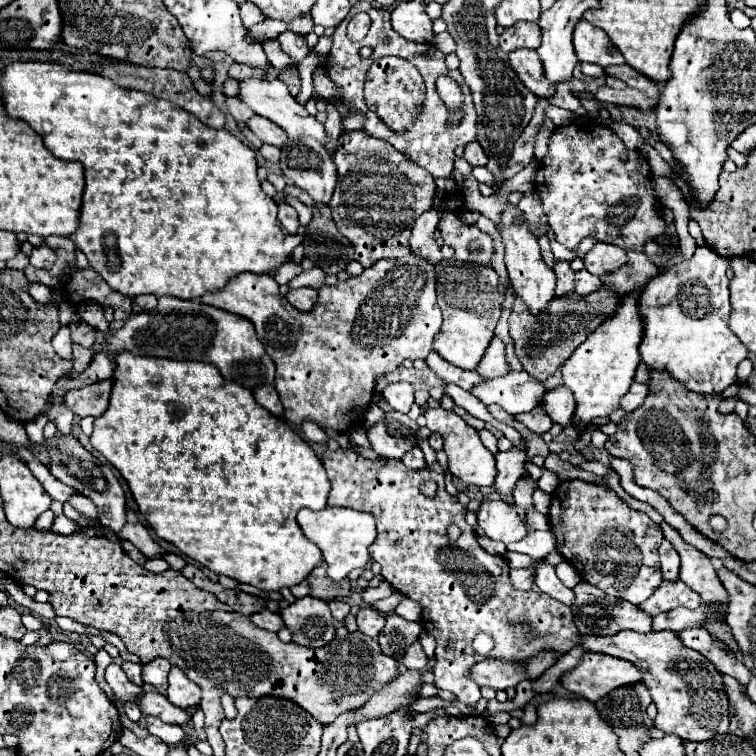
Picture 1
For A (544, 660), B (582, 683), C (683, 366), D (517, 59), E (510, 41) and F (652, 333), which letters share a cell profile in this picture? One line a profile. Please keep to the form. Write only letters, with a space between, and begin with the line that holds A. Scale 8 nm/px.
A
B
C F
D
E

